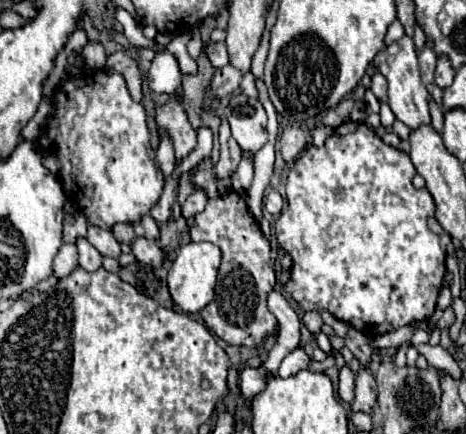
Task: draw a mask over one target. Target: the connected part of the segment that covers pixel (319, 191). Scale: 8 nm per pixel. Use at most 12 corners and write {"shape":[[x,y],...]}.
{"shape":[[364,122],[286,182],[286,294],[368,338],[428,320],[450,236]]}

